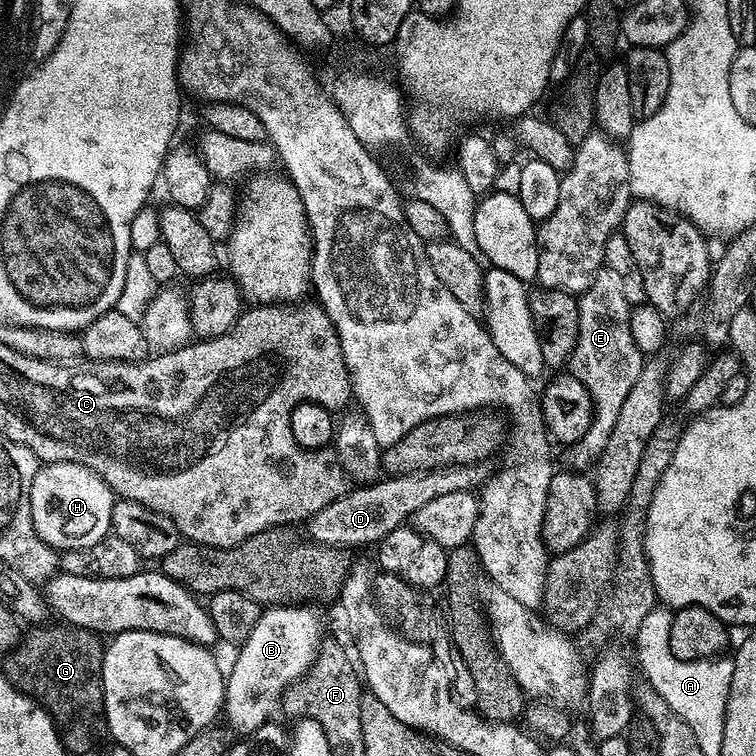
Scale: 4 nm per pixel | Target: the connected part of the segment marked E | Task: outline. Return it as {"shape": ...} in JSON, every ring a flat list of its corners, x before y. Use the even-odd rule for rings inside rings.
{"shape":[[606,267,597,270,594,282,590,282,588,289,578,296,578,342,566,365,567,371,578,378,586,390,590,390,590,398,594,402,590,430,586,430,579,442,570,448,572,460,576,463,573,465,577,469,587,469,587,464,588,467,595,465,602,450,606,450,610,430,614,430,614,422,618,422,618,413,626,403,626,394,630,394,630,386,638,382,638,374,642,374,646,356,638,350,634,334,630,334,631,317,632,308,622,291,621,276]]}

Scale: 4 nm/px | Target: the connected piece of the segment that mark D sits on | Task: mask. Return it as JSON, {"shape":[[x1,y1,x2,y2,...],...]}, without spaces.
{"shape":[[484,462,451,464,405,476,388,476,371,484,353,487,342,498,330,502,330,506,311,516,306,522,306,528,315,543,327,548,353,550,352,548,358,547,359,544,376,546,392,530,411,521,416,512,422,510,422,506,426,506,426,502,442,498,446,494,483,489,489,475,488,467]]}

